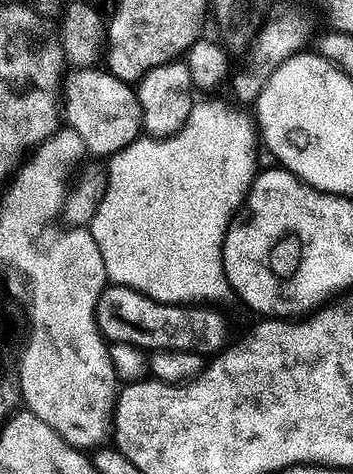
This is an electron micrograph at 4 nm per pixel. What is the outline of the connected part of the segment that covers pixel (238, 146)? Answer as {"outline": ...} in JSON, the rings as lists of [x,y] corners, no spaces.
{"outline":[[[202,97],[195,102],[192,113],[188,113],[188,121],[177,131],[175,135],[165,137],[139,137],[134,139],[122,151],[109,156],[110,167],[105,168],[106,192],[98,203],[98,212],[92,216],[88,224],[88,230],[96,245],[100,245],[100,257],[104,257],[104,269],[106,278],[111,284],[119,283],[128,289],[136,289],[148,297],[152,297],[161,303],[180,303],[183,305],[214,305],[217,299],[231,294],[230,282],[224,273],[224,237],[228,233],[230,223],[234,216],[242,210],[242,202],[254,183],[254,177],[258,171],[257,149],[260,144],[260,135],[256,130],[253,118],[236,111],[232,107],[221,103],[218,97]]]}

